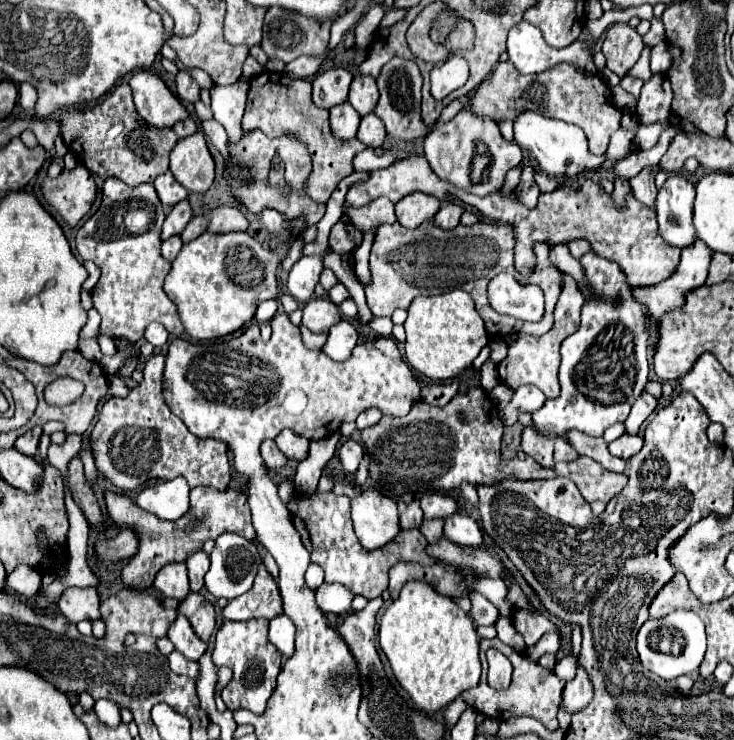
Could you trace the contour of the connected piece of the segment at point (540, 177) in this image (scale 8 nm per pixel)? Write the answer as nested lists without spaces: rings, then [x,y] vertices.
[[[537,172],[535,174],[535,180],[537,180],[537,186],[541,188],[541,192],[553,192],[561,186],[567,186],[567,180],[557,180],[557,178],[549,178],[547,174],[543,172]]]

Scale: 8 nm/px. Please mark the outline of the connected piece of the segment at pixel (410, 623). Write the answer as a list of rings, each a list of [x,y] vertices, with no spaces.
[[[407,582],[399,598],[389,604],[381,618],[379,646],[389,658],[397,682],[427,714],[447,706],[463,690],[475,688],[481,676],[479,636],[471,616],[427,582]]]

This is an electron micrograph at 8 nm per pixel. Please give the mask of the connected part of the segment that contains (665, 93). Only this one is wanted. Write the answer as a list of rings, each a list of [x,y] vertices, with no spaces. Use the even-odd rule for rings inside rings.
[[[655,74],[643,86],[639,104],[637,104],[637,118],[641,124],[653,124],[669,118],[671,112],[671,98],[673,90],[667,82],[665,74]]]

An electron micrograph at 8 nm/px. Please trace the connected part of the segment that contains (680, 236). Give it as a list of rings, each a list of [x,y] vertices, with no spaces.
[[[669,176],[657,190],[655,212],[659,222],[659,234],[675,248],[689,246],[695,240],[693,228],[693,200],[695,184],[685,176]]]

